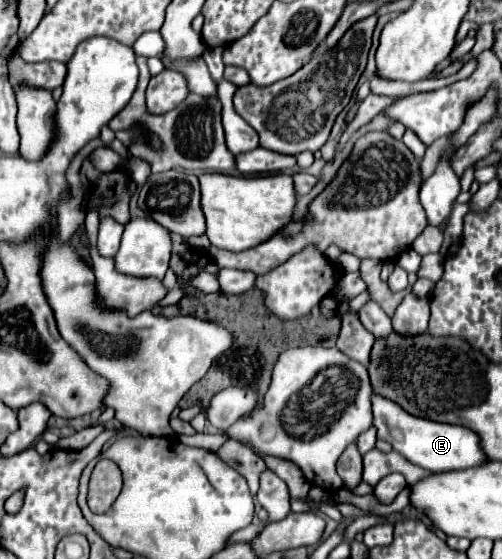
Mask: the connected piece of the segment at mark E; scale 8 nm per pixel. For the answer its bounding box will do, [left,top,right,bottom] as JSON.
[372,395,486,473]

